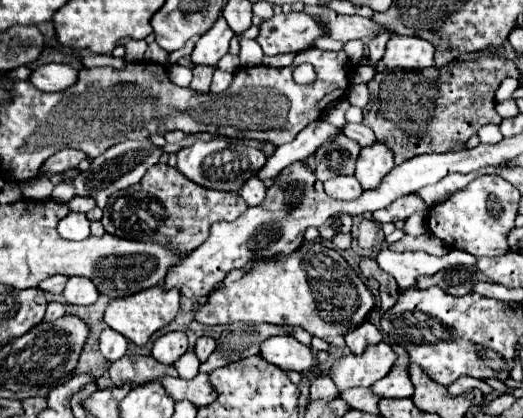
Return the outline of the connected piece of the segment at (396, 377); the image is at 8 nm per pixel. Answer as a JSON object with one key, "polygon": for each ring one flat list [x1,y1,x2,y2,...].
{"polygon":[[399,345,391,346,398,358,393,366,393,370,373,386,377,394,383,398,409,398,413,396,413,384,409,378,409,354]]}

